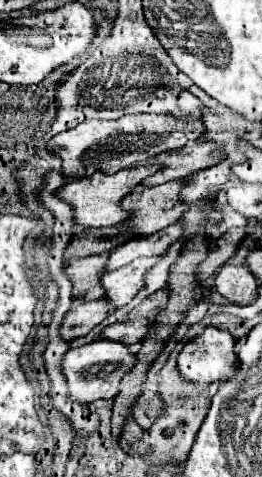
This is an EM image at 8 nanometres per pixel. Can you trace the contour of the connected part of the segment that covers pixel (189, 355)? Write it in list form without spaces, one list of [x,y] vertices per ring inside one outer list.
[[[207,326],[203,334],[191,338],[189,342],[183,342],[183,350],[177,356],[177,370],[187,380],[187,384],[193,384],[199,392],[205,390],[205,386],[227,382],[231,380],[239,370],[239,356],[233,352],[235,338],[231,332],[221,330],[217,326]]]

